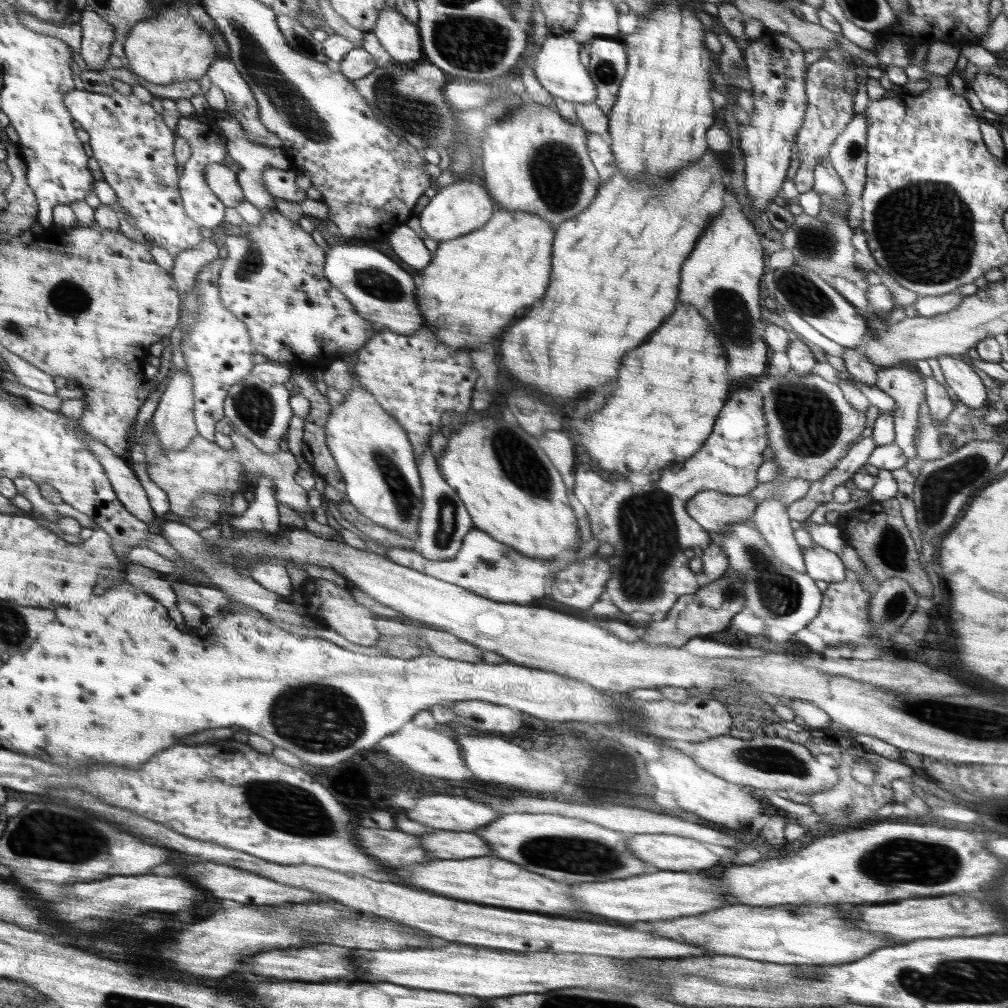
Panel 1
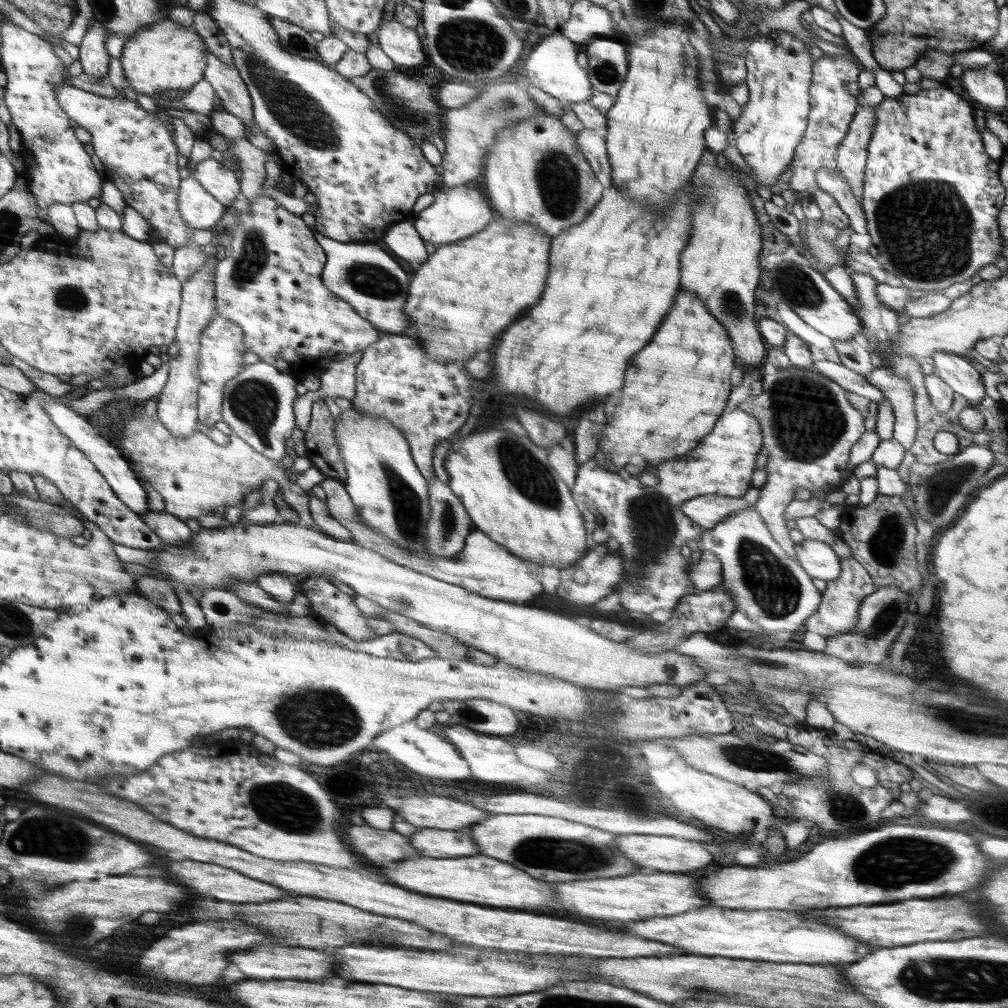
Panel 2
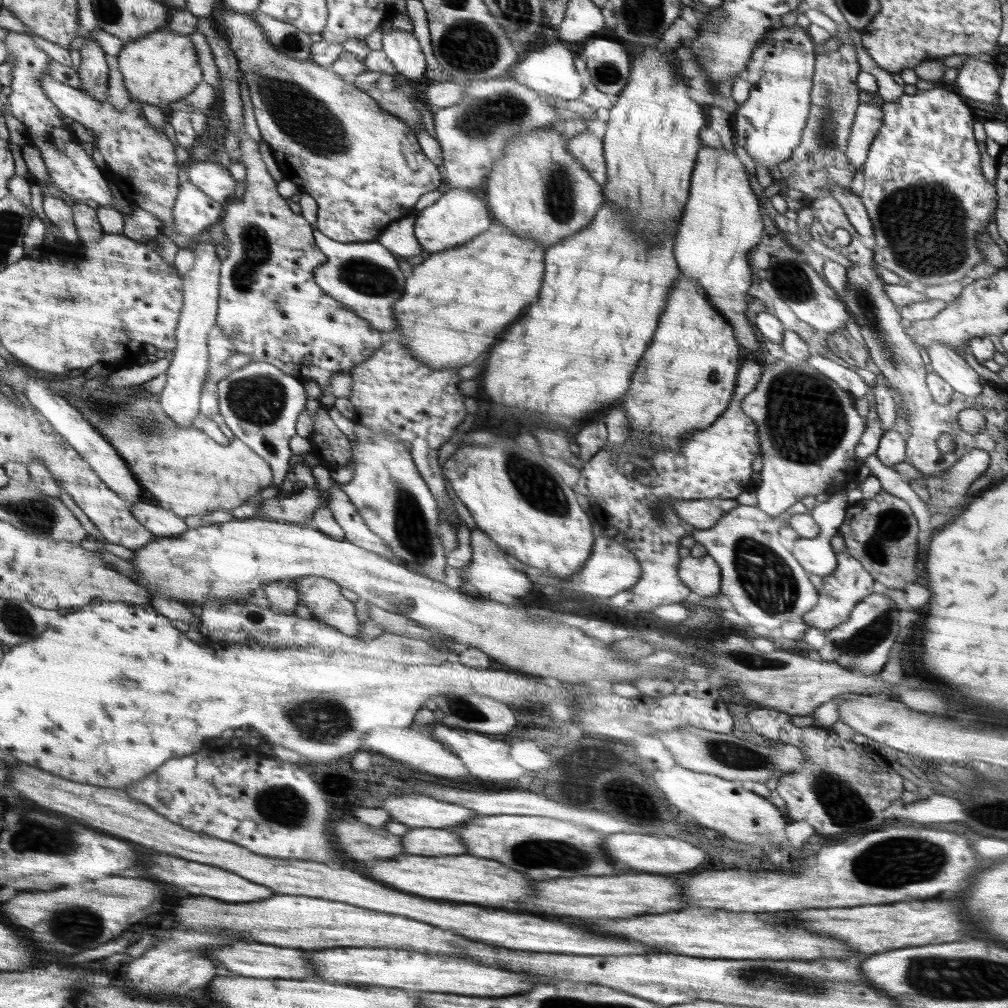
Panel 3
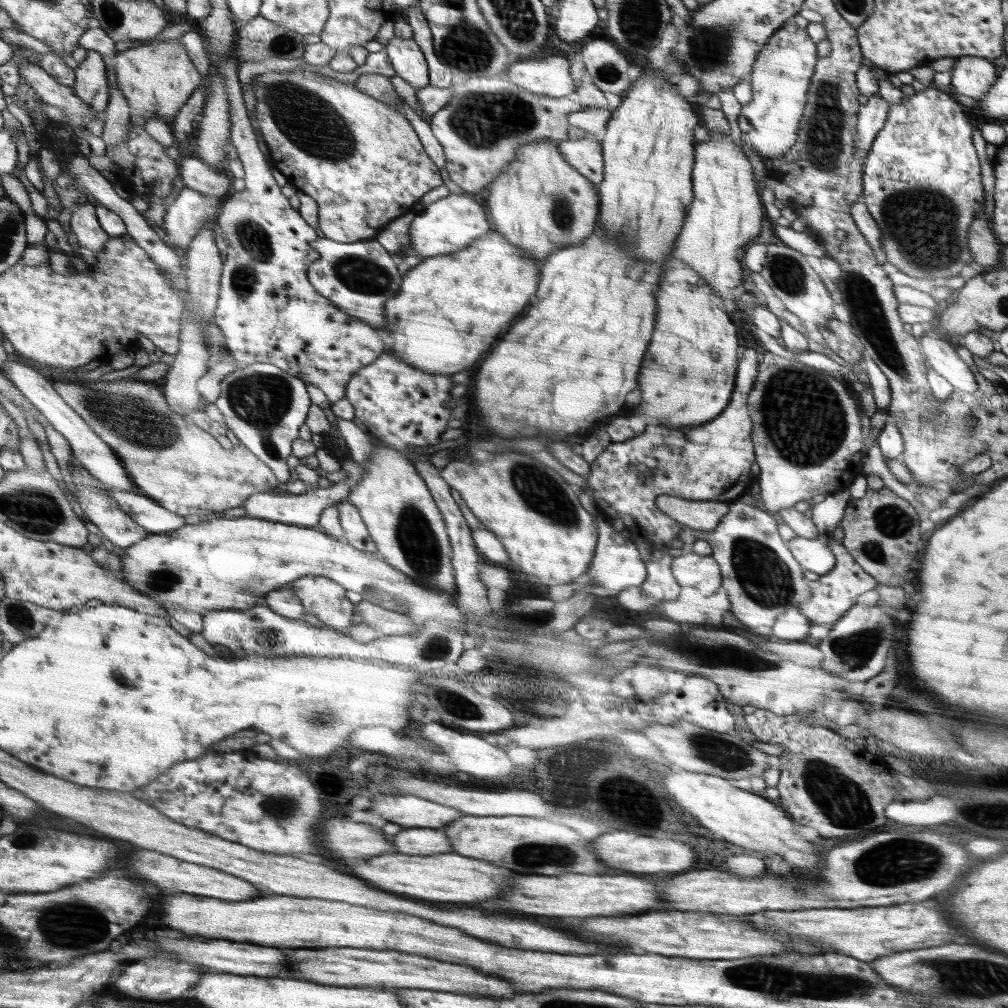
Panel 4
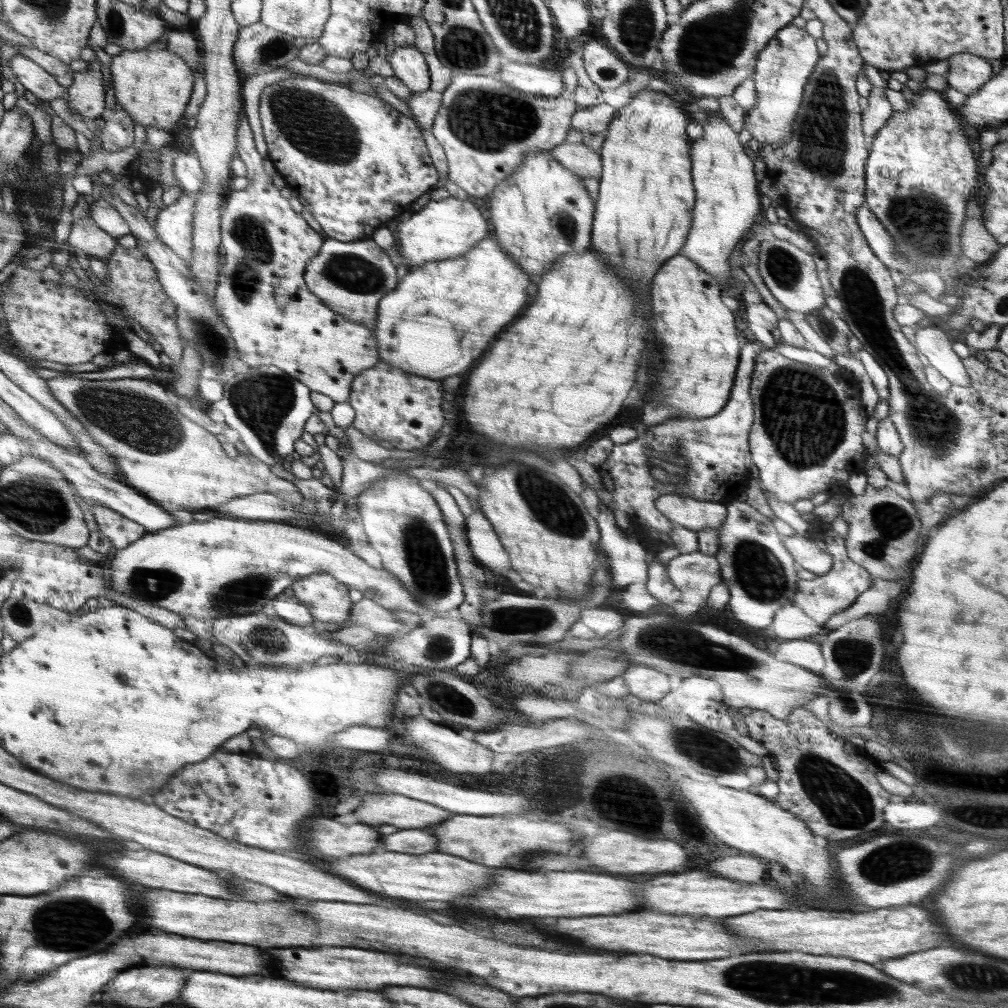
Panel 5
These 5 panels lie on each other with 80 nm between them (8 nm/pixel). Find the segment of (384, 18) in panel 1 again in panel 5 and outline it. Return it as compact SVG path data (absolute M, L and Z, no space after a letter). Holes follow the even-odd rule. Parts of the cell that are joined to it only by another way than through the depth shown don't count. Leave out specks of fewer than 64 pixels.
M414 45L396 47L388 61L393 68L392 77L406 84L411 92L429 89L431 78L428 76L428 66L424 62L424 55Z

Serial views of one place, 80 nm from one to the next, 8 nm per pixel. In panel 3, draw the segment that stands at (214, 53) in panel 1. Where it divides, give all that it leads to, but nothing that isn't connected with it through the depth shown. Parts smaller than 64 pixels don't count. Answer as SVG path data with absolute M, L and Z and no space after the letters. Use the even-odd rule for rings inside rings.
M169 25L160 32L151 32L130 43L118 53L119 71L129 96L141 105L152 105L169 116L168 107L184 98L203 81L203 69L198 59L198 49L189 35L174 33Z

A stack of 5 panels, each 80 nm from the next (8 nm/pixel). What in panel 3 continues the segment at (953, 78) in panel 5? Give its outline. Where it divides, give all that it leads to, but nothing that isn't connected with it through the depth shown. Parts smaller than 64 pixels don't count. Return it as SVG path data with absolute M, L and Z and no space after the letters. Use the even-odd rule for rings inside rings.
M969 58L957 71L955 81L962 98L991 105L998 102L1001 78L993 62Z

